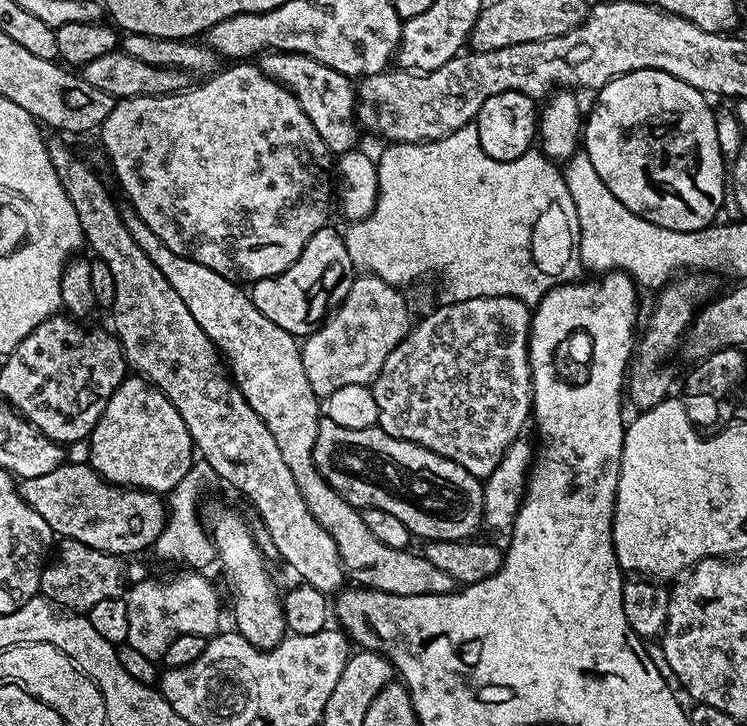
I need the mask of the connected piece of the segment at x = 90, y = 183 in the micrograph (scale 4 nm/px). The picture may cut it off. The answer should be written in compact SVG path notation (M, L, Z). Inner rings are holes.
M49 139L47 141L48 153L50 154L50 162L54 164L54 174L58 174L58 182L62 182L62 190L66 190L66 198L70 198L70 202L74 205L74 211L78 214L78 226L82 226L82 234L84 235L84 243L90 249L91 255L97 260L106 262L107 268L110 270L110 275L114 278L114 302L110 309L112 315L112 324L110 323L111 331L114 333L116 340L120 344L120 348L124 351L124 363L135 375L145 379L149 384L154 385L162 395L170 398L170 402L174 406L174 410L178 410L178 414L182 414L182 422L186 422L186 430L190 430L190 438L194 445L195 451L198 453L199 459L205 460L213 467L213 474L217 481L225 480L232 488L237 488L246 499L249 500L251 511L256 512L262 518L262 522L266 526L266 530L270 530L270 538L275 555L280 555L294 571L297 572L299 579L303 583L310 585L320 592L325 594L336 594L341 591L342 585L346 580L346 569L340 560L338 554L338 546L334 542L334 538L330 538L330 534L325 530L318 518L314 518L314 514L310 514L310 506L306 506L306 498L302 498L302 492L298 490L298 482L294 482L294 474L290 474L290 466L286 466L286 461L282 459L282 450L278 450L278 442L274 442L274 434L272 433L269 421L258 418L258 414L250 406L250 402L246 402L246 398L240 393L239 388L232 382L232 377L225 365L222 363L221 353L218 351L215 344L207 334L202 330L202 326L198 326L198 322L194 322L194 318L190 315L190 310L186 310L186 302L182 302L182 298L174 290L174 286L170 286L170 282L166 282L166 274L162 274L162 270L158 270L158 266L154 266L154 262L150 262L150 258L146 258L146 254L142 254L142 250L134 242L134 238L130 238L130 230L126 230L126 226L120 217L120 208L118 204L112 201L112 196L108 193L108 188L102 181L96 177L96 172L83 160L80 156L75 156L66 145L60 140Z

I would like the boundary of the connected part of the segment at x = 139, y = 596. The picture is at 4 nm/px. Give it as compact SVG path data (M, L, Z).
M184 570L173 580L140 580L126 592L127 624L130 634L127 643L146 658L163 661L166 646L182 634L198 634L209 638L221 631L220 598L216 588L199 571Z

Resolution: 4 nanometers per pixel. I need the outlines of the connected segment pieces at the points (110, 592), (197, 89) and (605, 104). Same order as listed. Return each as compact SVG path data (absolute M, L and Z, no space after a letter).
M61 539L54 555L44 565L39 595L73 614L87 613L88 608L102 602L102 598L114 598L125 591L124 564L121 557L94 550L82 542Z
M236 62L228 69L217 71L215 74L209 75L205 84L193 83L182 92L171 92L168 96L139 96L138 98L126 98L125 100L116 100L110 110L110 118L106 118L106 122L98 130L98 137L104 143L104 152L108 155L108 160L112 163L112 172L116 175L116 180L120 183L122 191L128 195L127 203L136 211L138 218L142 218L142 222L146 222L146 226L150 226L150 230L154 230L154 234L159 240L170 250L174 250L174 254L182 254L186 258L190 258L194 262L202 262L202 266L210 266L210 270L222 274L222 278L230 278L237 282L251 282L261 280L262 278L270 278L282 274L282 270L286 270L298 258L298 254L302 254L302 250L306 246L306 242L310 242L310 238L314 238L314 234L318 234L318 230L322 230L329 223L328 211L334 208L334 156L329 152L326 142L322 142L322 134L318 134L318 130L314 130L314 122L310 122L310 118L306 118L306 110L302 110L302 106L298 102L298 98L291 90L284 87L276 80L271 80L268 75L252 62Z
M634 70L630 74L622 74L618 78L611 80L605 88L599 89L595 96L597 96L596 106L589 116L587 113L586 119L582 124L582 132L586 137L586 143L583 145L582 151L589 156L590 161L594 164L596 173L602 178L602 182L606 184L606 189L614 194L614 198L618 198L618 202L622 202L627 210L640 215L646 222L656 223L658 226L664 226L669 230L702 230L713 223L719 217L716 215L721 215L722 209L725 207L726 159L718 146L714 108L712 104L708 105L710 103L709 97L703 92L694 90L694 86L674 78L674 74L666 74L662 70Z

